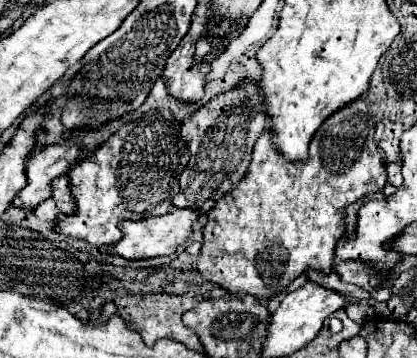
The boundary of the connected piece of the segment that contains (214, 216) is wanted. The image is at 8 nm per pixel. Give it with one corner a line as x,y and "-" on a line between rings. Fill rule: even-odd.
363,98
335,112
335,116
331,116
319,128
311,140
309,158
305,162
291,164
283,160
283,156
273,150
269,132
265,132
255,144
253,158
243,180
231,192
227,192
227,196
217,200
215,208
207,214
197,270
205,280
221,286
233,296
249,294
259,302
279,298
291,280
305,274
307,270
331,274
335,244
345,234
347,206
371,192
383,190
385,184
387,172
379,146
375,142
375,122

